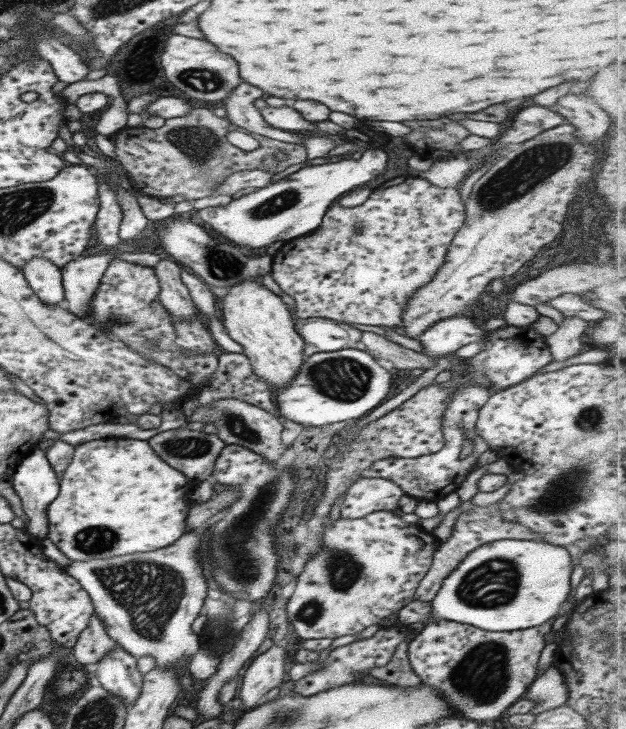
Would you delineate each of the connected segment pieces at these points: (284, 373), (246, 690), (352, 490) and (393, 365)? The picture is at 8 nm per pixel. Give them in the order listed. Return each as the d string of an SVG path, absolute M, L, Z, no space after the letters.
M245 279L218 293L221 299L221 320L224 330L231 340L242 346L242 353L250 360L253 372L265 379L271 391L280 389L292 381L293 375L305 358L302 355L305 341L293 329L294 317L289 302L282 301L276 294L267 290L259 279Z
M288 639L271 646L259 654L245 668L239 686L239 700L249 709L257 706L264 699L270 688L280 687L285 674L287 650L283 650Z
M359 477L346 490L339 507L339 519L356 519L373 511L392 511L404 492L394 482L381 478Z
M361 331L360 341L364 344L364 351L367 354L386 365L390 370L410 371L413 368L425 370L431 368L436 362L435 358L407 349L373 332Z

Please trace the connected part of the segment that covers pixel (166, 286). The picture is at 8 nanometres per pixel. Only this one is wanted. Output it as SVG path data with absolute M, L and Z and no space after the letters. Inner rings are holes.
M164 257L152 270L159 281L159 292L157 300L161 306L170 314L188 320L196 314L195 305L187 293L185 285L179 279L181 266L168 257Z

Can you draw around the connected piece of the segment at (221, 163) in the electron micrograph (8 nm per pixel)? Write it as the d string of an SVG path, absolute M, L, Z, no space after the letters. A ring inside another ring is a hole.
M205 107L191 109L185 116L168 118L163 126L149 129L143 126L126 126L113 136L114 154L126 175L133 180L131 190L161 200L170 200L180 195L189 202L217 195L217 186L228 175L253 168L275 168L279 163L275 153L281 152L287 158L281 166L287 168L306 161L306 151L301 144L289 144L271 140L271 150L243 152L227 142L227 132L238 130L223 118L213 115L212 109Z

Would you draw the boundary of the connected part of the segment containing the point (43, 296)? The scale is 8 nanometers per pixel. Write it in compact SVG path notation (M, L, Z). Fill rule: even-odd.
M31 258L22 268L29 288L46 305L64 304L64 292L60 270L45 258Z

